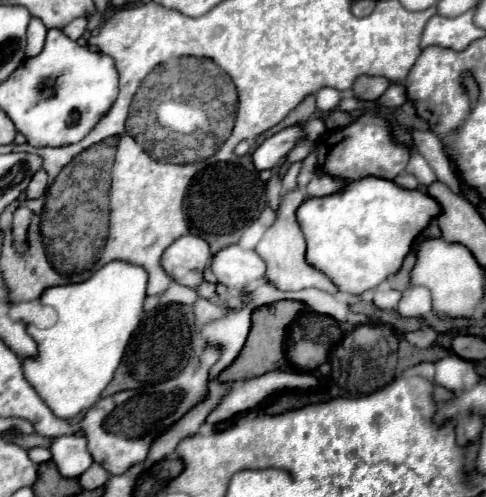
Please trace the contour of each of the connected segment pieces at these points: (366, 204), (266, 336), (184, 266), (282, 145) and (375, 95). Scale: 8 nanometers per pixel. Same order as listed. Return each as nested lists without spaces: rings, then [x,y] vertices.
[[[376,178],[348,182],[334,194],[304,200],[296,210],[296,220],[308,244],[308,264],[324,272],[342,292],[356,296],[400,270],[414,238],[432,216],[436,216],[436,200],[426,192],[406,190],[392,180]]]
[[[280,300],[268,306],[260,306],[252,312],[252,328],[250,334],[246,338],[246,344],[240,352],[240,356],[224,370],[220,372],[218,380],[220,382],[228,382],[228,380],[246,380],[246,378],[254,378],[254,376],[262,376],[264,372],[270,370],[278,370],[280,364],[284,362],[284,334],[286,334],[286,326],[298,316],[298,312],[304,308],[304,304],[296,304],[292,300]]]
[[[180,236],[174,240],[162,254],[162,268],[164,272],[182,286],[196,290],[202,298],[210,302],[218,302],[218,294],[214,284],[204,280],[204,270],[210,260],[210,248],[200,236]]]
[[[290,126],[280,130],[278,134],[266,138],[254,152],[252,152],[252,162],[258,170],[268,170],[280,164],[286,154],[294,148],[294,144],[304,136],[304,126]]]
[[[360,76],[356,80],[356,86],[354,86],[354,96],[362,102],[370,102],[370,100],[378,100],[386,88],[388,88],[388,80],[384,78],[376,78],[376,76]]]

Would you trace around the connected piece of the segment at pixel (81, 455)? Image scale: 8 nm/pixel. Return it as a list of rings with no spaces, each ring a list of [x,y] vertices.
[[[82,434],[60,436],[50,442],[48,450],[52,454],[52,462],[66,478],[78,478],[94,462]]]

